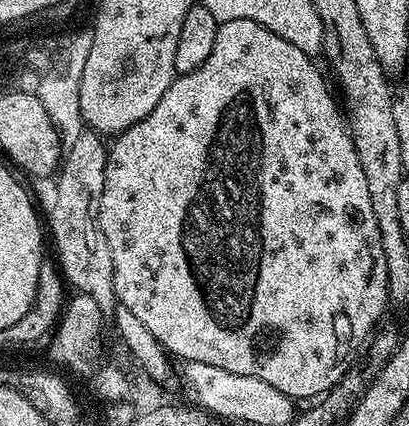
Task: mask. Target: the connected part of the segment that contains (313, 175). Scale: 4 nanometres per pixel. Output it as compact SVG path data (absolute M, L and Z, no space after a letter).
M243 19L221 23L210 57L206 57L198 69L177 75L170 89L162 93L162 101L158 101L142 121L130 125L111 140L100 206L102 233L106 233L106 245L110 245L110 257L114 261L114 289L119 306L130 309L130 313L154 333L169 356L176 358L177 355L188 363L218 365L218 369L230 369L230 373L258 377L274 385L274 389L282 389L282 393L294 401L315 400L335 387L346 370L344 355L352 355L360 346L360 350L365 346L366 340L377 330L376 322L384 306L390 303L386 253L382 253L382 237L378 233L374 205L370 205L366 173L362 173L362 161L358 161L341 104L335 94L328 92L327 81L312 63L315 63L313 56L302 53L298 45L258 25L258 21Z

